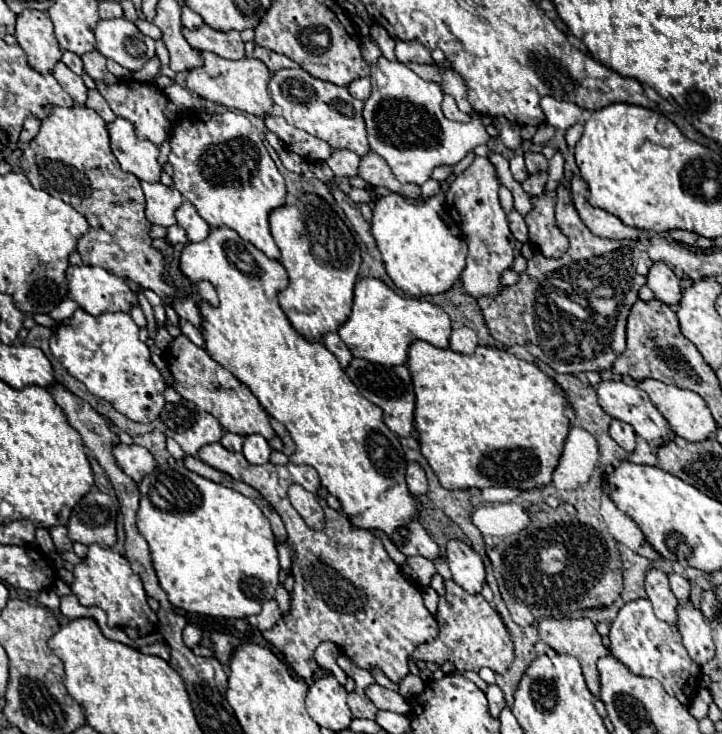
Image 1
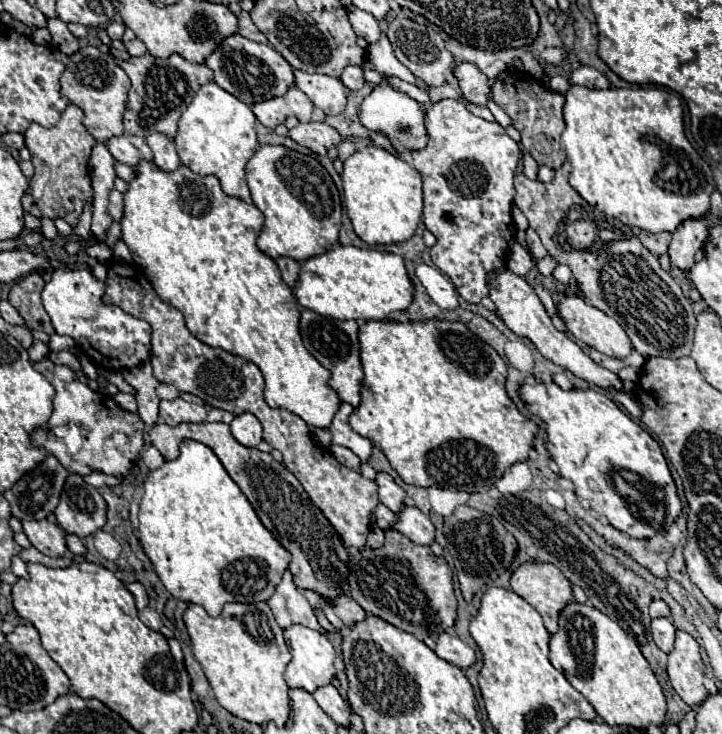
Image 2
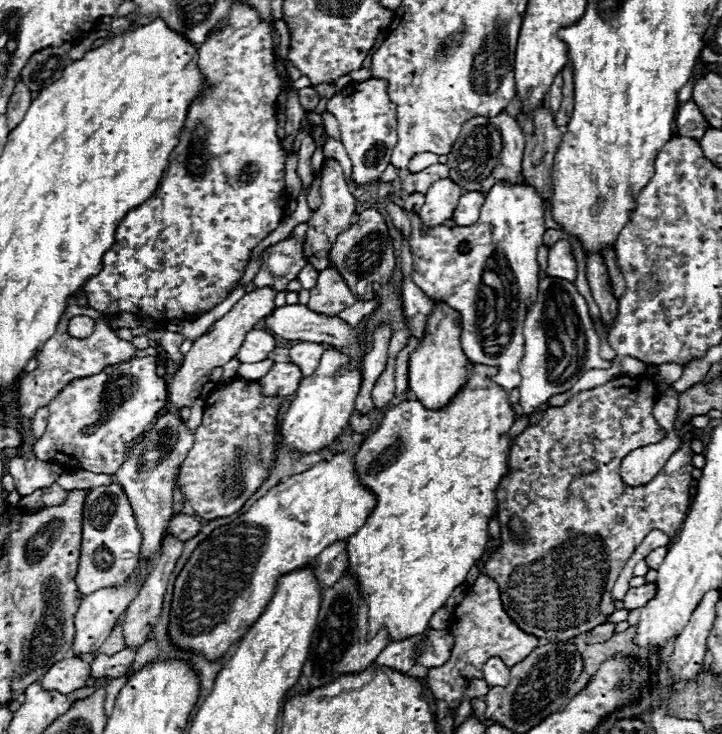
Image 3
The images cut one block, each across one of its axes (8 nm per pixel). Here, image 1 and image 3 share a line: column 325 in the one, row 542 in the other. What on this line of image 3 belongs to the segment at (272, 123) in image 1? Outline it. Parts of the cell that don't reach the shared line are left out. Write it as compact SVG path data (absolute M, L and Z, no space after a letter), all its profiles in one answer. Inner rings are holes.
M164 414L158 418L152 428L144 434L142 442L134 444L130 456L122 468L118 468L116 482L122 486L124 494L130 500L132 512L136 516L136 526L142 534L140 558L138 566L152 560L160 548L162 538L166 536L166 526L172 516L172 488L174 488L174 474L178 466L184 462L188 450L194 444L194 434L186 430L186 424L176 414Z

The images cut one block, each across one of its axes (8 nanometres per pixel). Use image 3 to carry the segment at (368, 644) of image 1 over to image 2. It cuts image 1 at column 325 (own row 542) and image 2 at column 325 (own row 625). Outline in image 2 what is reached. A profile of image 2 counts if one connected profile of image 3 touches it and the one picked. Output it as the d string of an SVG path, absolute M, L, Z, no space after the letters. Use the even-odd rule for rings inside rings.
M162 422L150 430L150 438L152 438L152 444L160 450L160 454L166 460L178 458L180 442L186 438L198 440L198 442L206 444L208 448L212 448L212 452L220 458L220 462L224 464L230 478L240 486L240 490L244 492L244 496L256 510L260 522L292 554L290 572L292 572L294 584L300 590L314 590L318 596L326 598L330 604L336 598L350 594L350 584L346 582L348 562L350 562L348 548L344 546L338 532L330 526L330 522L326 520L322 510L318 510L318 506L314 506L314 502L308 498L306 490L296 480L296 476L288 468L284 468L284 464L272 460L270 454L260 452L258 448L242 446L230 434L230 426L222 424L222 422L178 424L172 428Z

